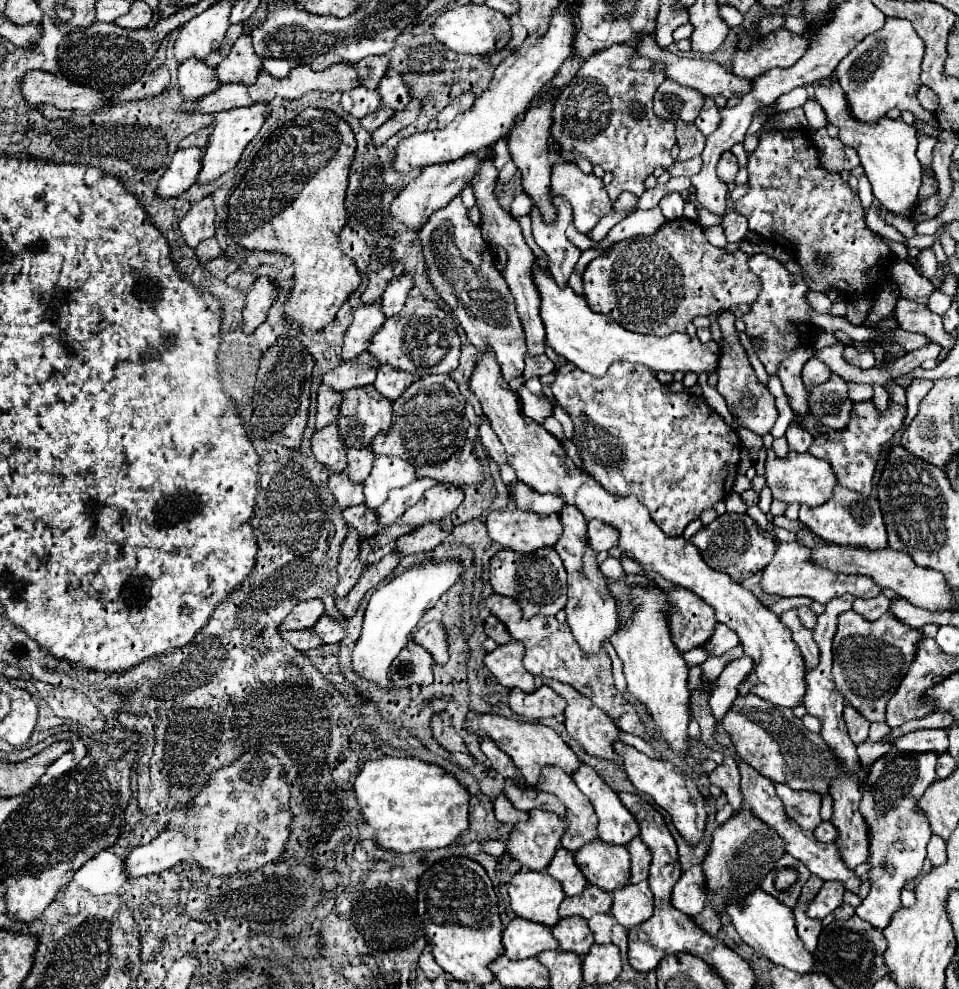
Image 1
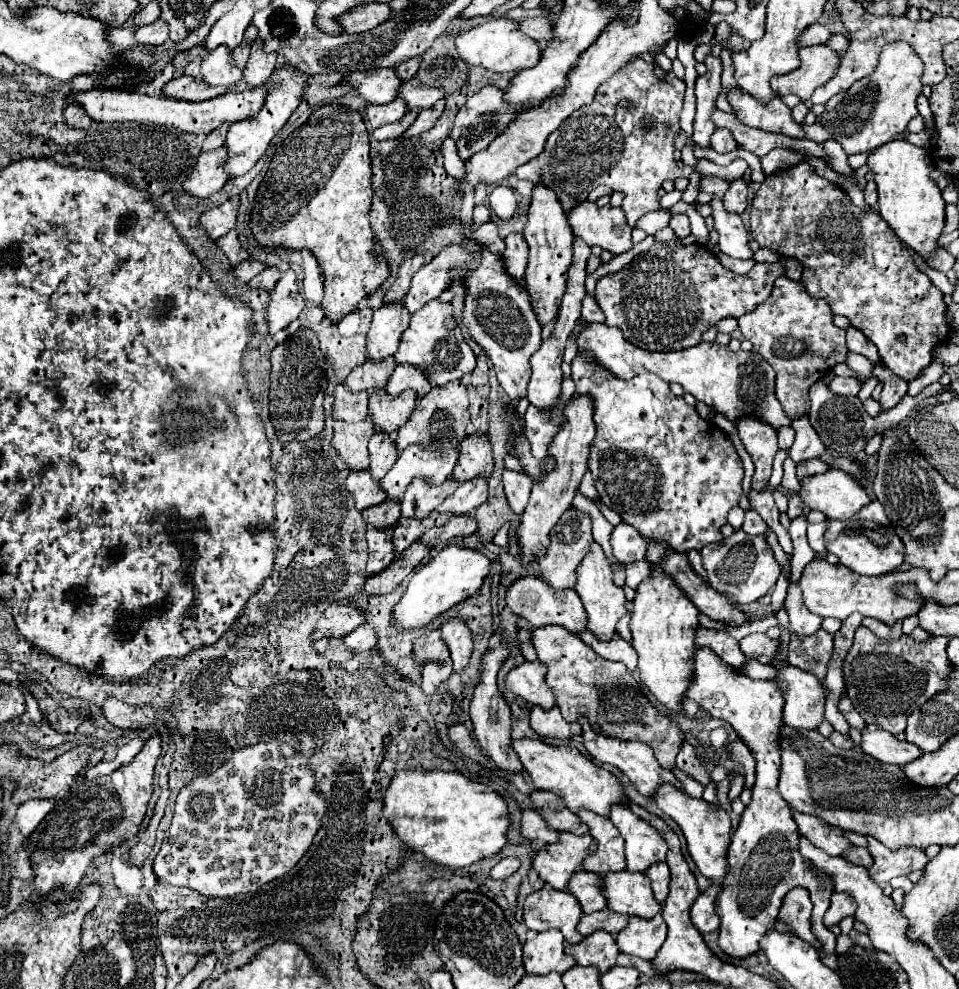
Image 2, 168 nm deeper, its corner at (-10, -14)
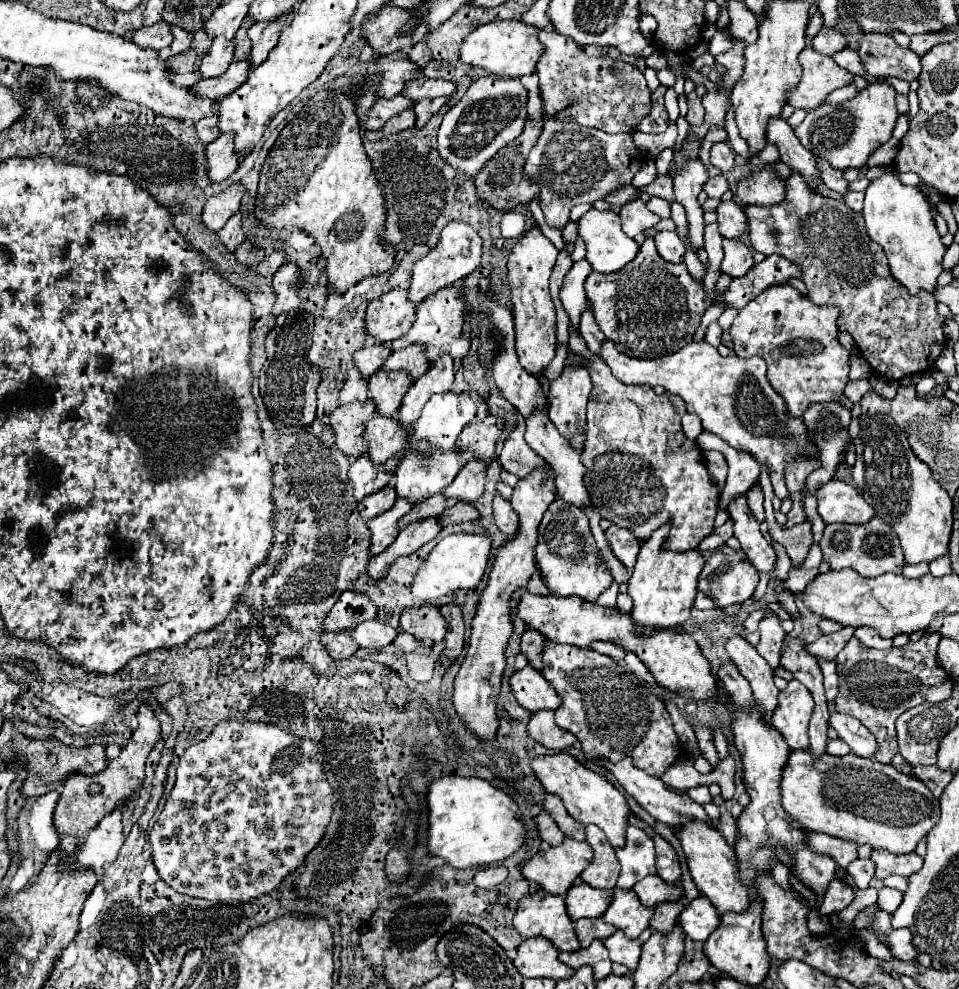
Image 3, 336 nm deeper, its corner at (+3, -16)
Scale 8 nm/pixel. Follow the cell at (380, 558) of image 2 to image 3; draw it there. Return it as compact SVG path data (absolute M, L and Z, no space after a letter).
M398 498L396 500L396 504L388 510L388 512L384 512L382 516L378 516L378 518L372 518L372 520L368 520L368 528L370 528L370 534L372 534L372 538L370 538L370 556L376 556L376 554L380 554L382 550L386 550L390 544L392 544L392 540L398 536L398 520L406 514L406 512L410 512L410 502L408 500L402 500L402 498Z

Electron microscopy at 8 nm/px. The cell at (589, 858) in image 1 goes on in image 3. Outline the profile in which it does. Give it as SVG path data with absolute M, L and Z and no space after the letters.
M614 888L614 900L610 902L610 908L602 914L602 920L606 924L612 924L628 938L638 938L644 928L648 928L648 920L652 918L652 908L644 908L638 896L632 890Z

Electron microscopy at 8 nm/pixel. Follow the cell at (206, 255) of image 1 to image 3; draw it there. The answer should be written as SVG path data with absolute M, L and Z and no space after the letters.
M240 212L234 214L234 216L226 222L226 226L218 232L218 236L220 236L222 244L226 244L228 252L234 252L234 250L242 244L244 234L242 234L242 230L240 230Z

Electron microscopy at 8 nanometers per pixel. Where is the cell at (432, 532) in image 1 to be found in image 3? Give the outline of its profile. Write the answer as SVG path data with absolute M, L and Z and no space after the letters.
M454 504L452 508L448 508L440 518L438 524L442 528L446 526L456 526L456 524L464 524L464 522L474 522L478 518L478 510L472 504Z

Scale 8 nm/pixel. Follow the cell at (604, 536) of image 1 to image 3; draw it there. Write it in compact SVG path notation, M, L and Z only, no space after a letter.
M610 526L604 534L606 534L608 542L610 542L610 548L612 548L614 556L628 570L632 570L634 564L636 564L636 556L638 556L638 550L640 550L640 542L628 530L618 528L618 526Z

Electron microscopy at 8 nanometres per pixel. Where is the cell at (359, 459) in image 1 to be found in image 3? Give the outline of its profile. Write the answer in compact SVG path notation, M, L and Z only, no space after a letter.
M376 416L366 424L364 442L368 446L366 456L372 464L384 464L394 452L402 450L408 438L408 430L400 428L396 420Z

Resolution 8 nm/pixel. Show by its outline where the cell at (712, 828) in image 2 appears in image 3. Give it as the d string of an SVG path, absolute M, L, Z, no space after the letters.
M684 824L682 828L676 828L676 836L682 844L682 850L686 854L686 862L692 874L692 880L696 888L700 890L702 896L706 896L720 914L732 910L732 912L742 912L748 908L750 898L746 894L746 888L738 880L738 860L734 850L726 844L724 836L712 826L712 824Z

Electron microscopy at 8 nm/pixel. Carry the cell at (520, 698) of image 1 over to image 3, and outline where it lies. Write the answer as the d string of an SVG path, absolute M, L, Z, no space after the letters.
M552 710L534 712L530 716L530 722L528 722L528 734L536 742L540 742L542 746L552 748L552 750L562 750L562 748L568 748L576 742L574 734L570 734L564 728L556 726Z

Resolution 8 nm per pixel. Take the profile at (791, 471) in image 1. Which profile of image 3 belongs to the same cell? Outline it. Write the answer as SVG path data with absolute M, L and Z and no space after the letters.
M832 478L826 484L820 484L816 490L818 498L818 514L826 524L832 522L844 522L844 524L864 524L868 522L876 512L858 488Z

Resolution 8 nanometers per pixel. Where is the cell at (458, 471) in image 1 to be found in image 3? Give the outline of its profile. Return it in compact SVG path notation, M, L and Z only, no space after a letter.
M486 416L484 420L468 424L458 440L456 440L456 452L462 452L468 456L478 456L480 460L490 460L494 456L494 444L500 436L504 426L504 420L498 420L494 416Z

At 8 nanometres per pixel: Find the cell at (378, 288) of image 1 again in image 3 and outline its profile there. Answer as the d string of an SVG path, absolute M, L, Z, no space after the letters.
M414 246L414 250L406 252L398 264L398 268L392 272L392 276L388 278L388 286L390 288L408 288L410 284L410 274L412 274L412 264L416 260L420 260L422 256L428 254L428 246Z

